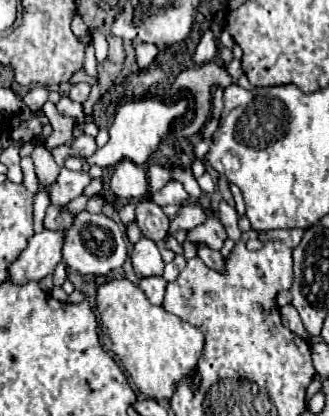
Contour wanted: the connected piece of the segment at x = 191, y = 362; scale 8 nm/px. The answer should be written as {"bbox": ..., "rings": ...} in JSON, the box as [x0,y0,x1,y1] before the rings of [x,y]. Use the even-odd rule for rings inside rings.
{"bbox":[96,278,204,400],"rings":[[[126,278],[98,286],[96,308],[100,312],[102,332],[108,338],[108,348],[120,358],[142,394],[154,400],[170,398],[176,382],[182,378],[192,378],[194,386],[198,386],[200,378],[196,376],[196,362],[204,348],[204,334],[196,326],[166,312],[162,306],[150,304],[146,294]]]}

